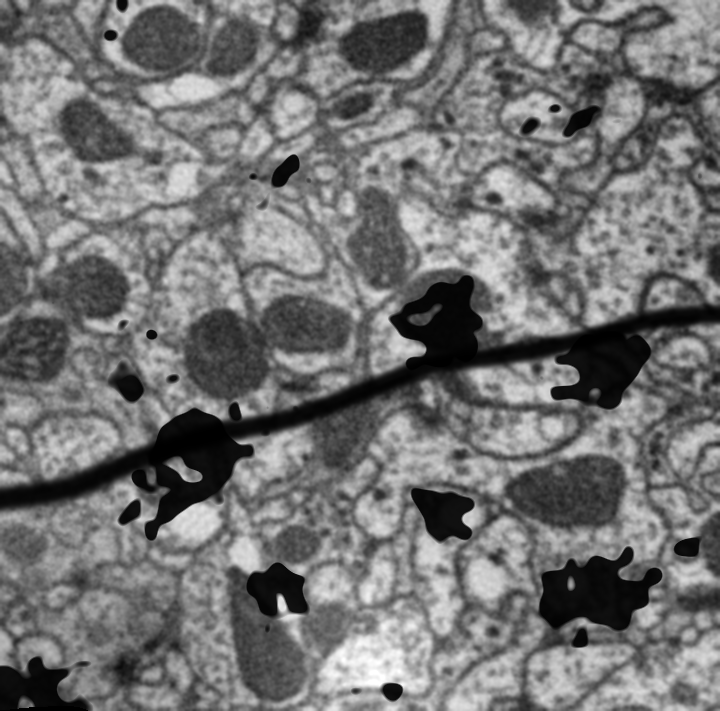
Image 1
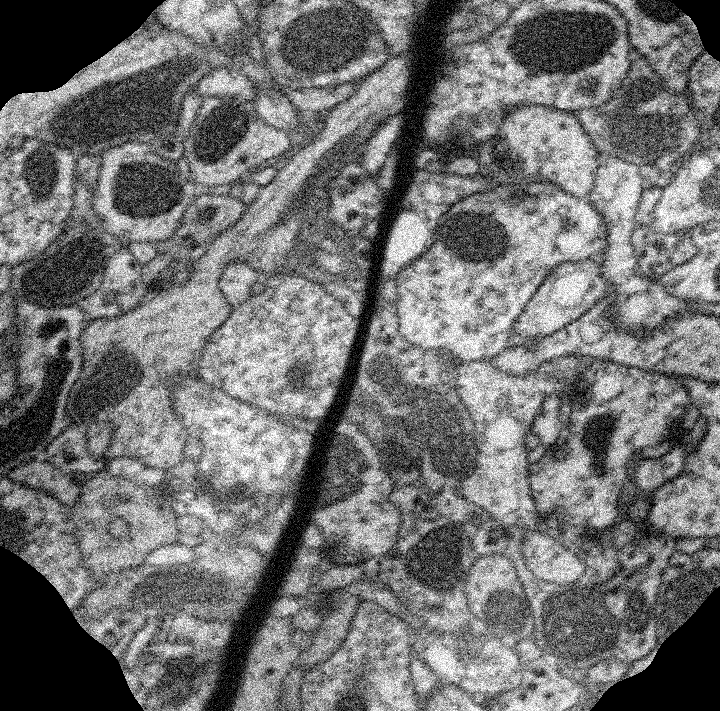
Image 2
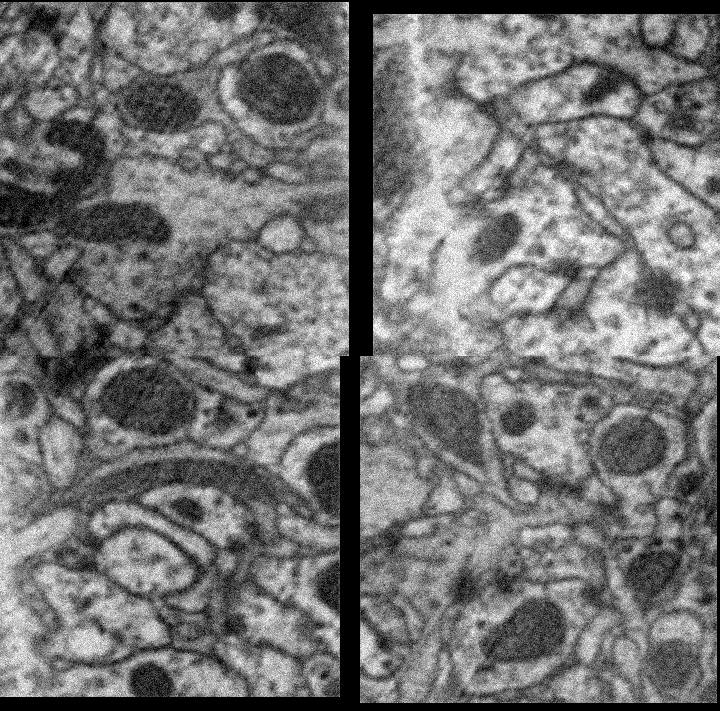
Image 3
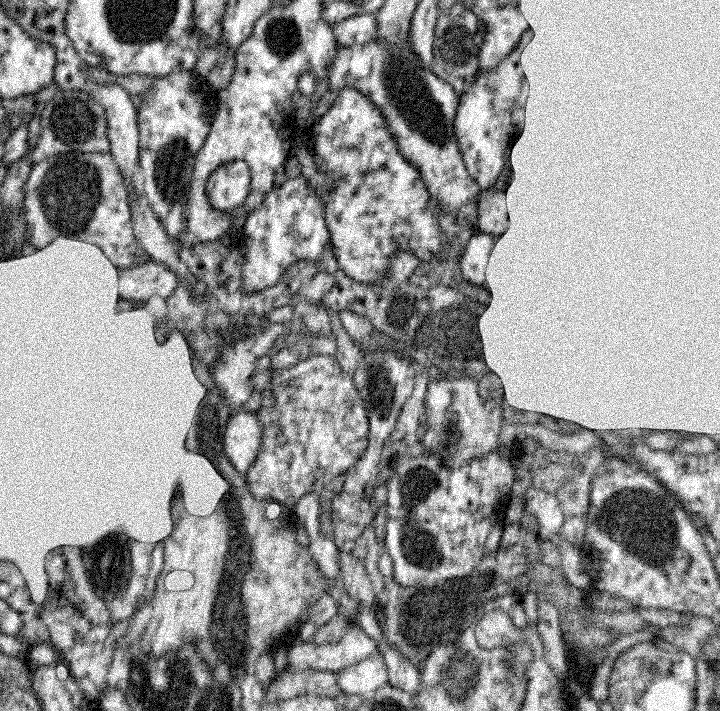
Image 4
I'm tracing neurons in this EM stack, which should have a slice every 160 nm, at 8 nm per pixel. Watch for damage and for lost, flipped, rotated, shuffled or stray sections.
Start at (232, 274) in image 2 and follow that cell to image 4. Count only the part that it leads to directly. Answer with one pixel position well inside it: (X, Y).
(242, 434)

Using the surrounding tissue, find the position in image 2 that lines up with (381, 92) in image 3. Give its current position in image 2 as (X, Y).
(389, 399)

